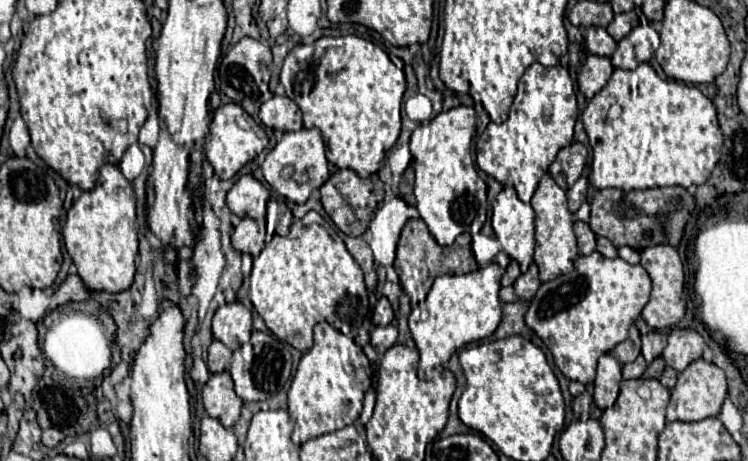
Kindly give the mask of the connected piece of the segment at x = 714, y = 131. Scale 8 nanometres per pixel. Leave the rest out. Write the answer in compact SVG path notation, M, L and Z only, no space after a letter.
M647 62L635 70L615 68L607 86L587 104L583 126L593 148L591 184L599 190L705 184L723 146L715 104L695 86L659 78Z

